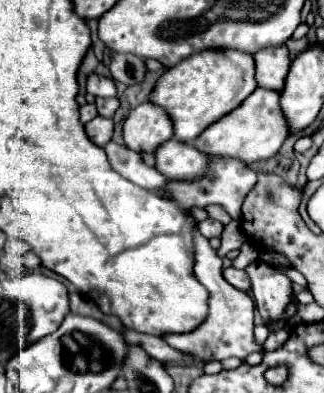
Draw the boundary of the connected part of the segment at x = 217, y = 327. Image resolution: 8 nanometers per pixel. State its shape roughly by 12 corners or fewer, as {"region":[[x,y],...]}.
{"region":[[193,224],[195,278],[209,314],[163,340],[203,362],[263,348],[255,302],[223,278],[223,262]]}

